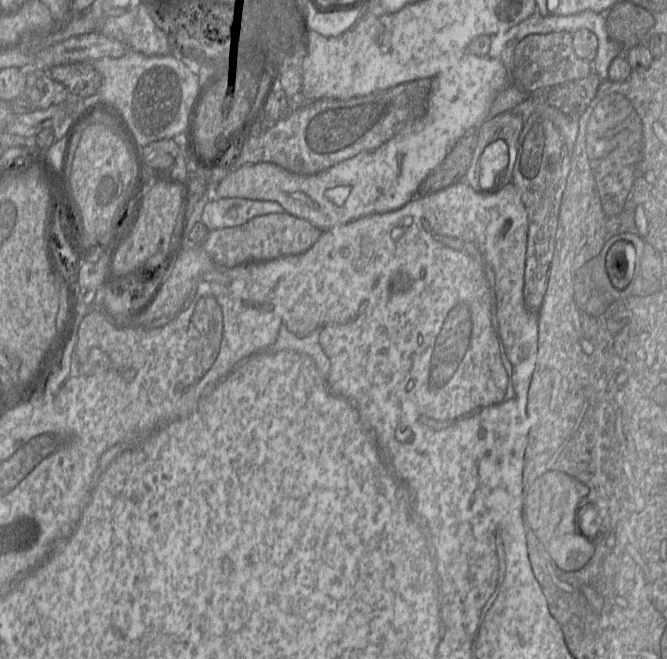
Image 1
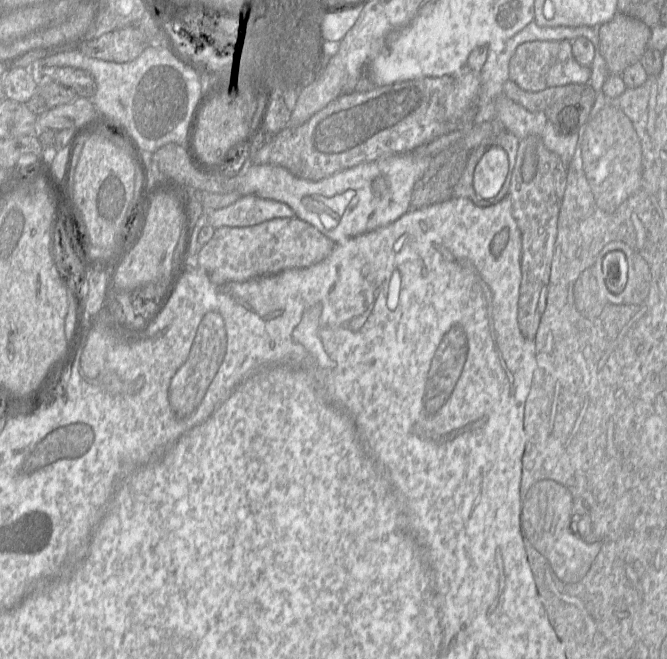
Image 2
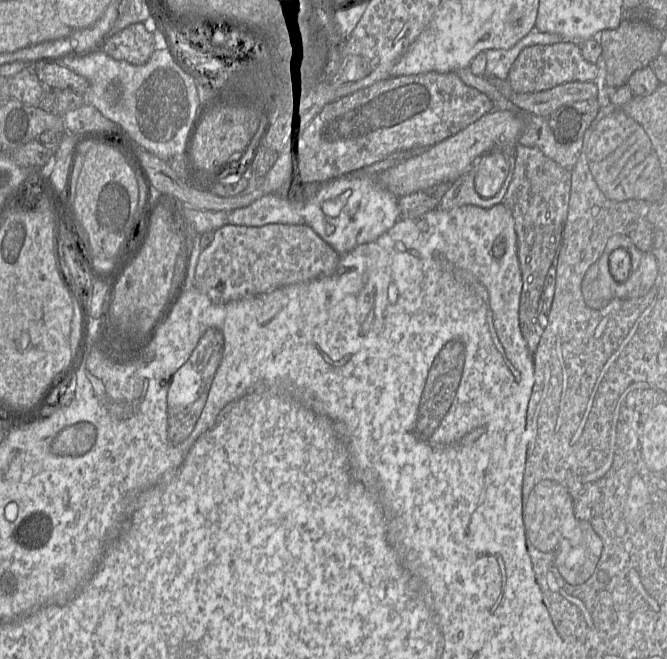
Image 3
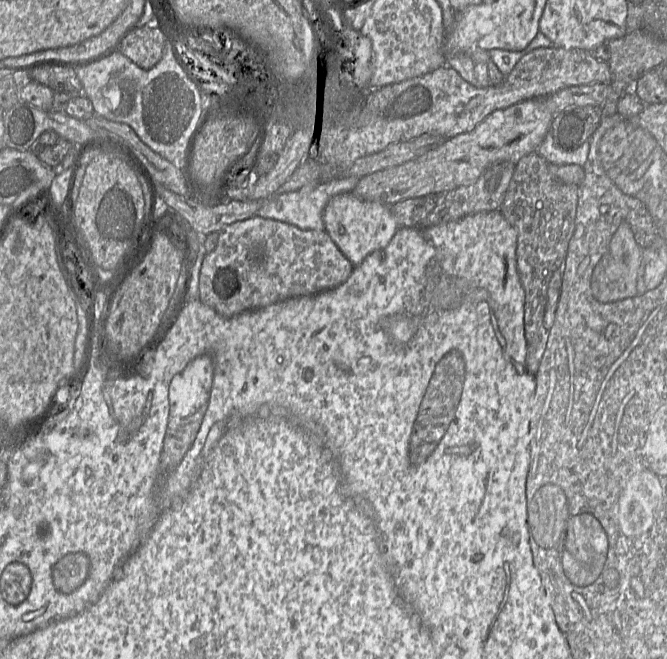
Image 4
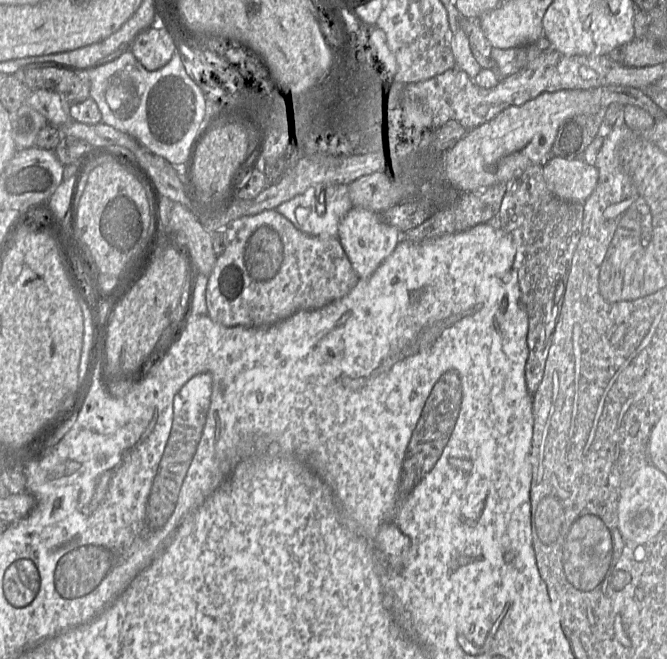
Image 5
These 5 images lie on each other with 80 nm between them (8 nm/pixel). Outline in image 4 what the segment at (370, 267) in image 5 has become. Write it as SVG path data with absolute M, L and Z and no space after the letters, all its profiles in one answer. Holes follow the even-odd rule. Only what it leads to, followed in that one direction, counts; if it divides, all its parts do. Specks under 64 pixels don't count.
M354 193L331 198L324 209L323 221L324 230L354 267L372 252L385 248L399 229L389 205L361 199Z

